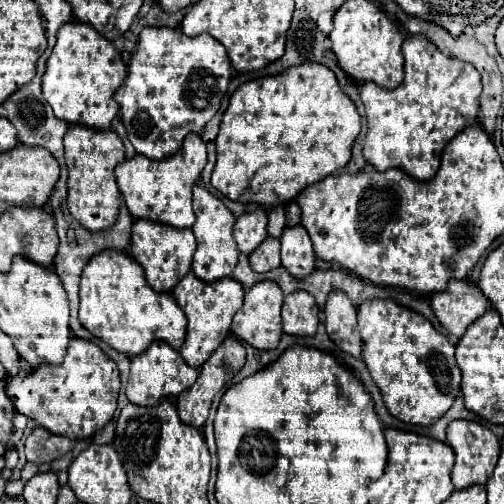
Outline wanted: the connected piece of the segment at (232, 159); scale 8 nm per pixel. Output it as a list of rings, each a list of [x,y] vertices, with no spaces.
[[[303,63],[275,77],[247,81],[233,93],[223,113],[211,183],[233,201],[285,205],[301,189],[343,169],[359,131],[361,117],[353,101],[341,93],[335,75],[325,65]]]

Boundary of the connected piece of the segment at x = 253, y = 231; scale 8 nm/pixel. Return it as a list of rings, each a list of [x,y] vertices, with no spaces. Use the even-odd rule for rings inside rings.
[[[257,209],[253,213],[243,213],[233,227],[233,237],[241,253],[253,253],[267,237],[267,211]]]

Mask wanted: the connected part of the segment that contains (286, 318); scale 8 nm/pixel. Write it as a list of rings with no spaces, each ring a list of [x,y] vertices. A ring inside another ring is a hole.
[[[297,291],[285,297],[283,303],[283,331],[287,335],[313,337],[319,325],[319,309],[311,293]]]

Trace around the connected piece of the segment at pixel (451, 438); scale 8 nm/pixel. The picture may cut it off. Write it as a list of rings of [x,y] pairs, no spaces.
[[[451,421],[447,427],[447,443],[453,447],[457,461],[451,471],[451,481],[455,489],[467,489],[469,485],[485,485],[489,479],[489,473],[493,473],[495,463],[499,459],[501,441],[499,437],[487,429],[485,425],[479,425],[475,421]]]

